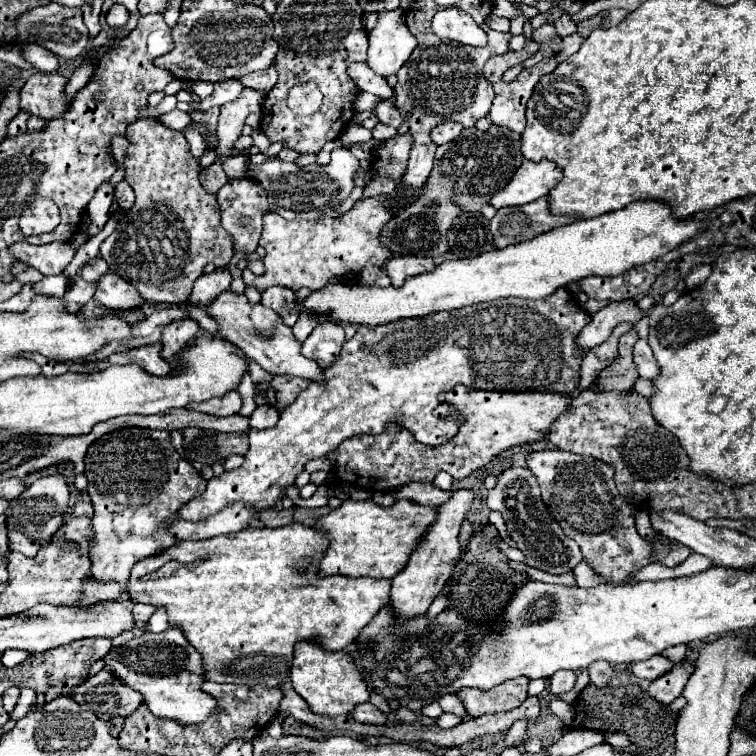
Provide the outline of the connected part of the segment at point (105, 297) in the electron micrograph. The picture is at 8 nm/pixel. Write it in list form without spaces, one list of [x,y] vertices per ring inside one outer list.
[[[104,274],[98,280],[98,290],[94,298],[112,310],[132,310],[132,308],[142,308],[148,304],[140,296],[140,292],[132,288],[132,284],[128,284],[116,274]]]

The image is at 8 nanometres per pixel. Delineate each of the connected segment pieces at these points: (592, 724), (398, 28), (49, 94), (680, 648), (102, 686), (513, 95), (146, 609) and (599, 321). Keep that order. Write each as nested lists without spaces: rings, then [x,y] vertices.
[[[588,684],[576,704],[574,704],[574,720],[570,726],[564,726],[562,732],[586,728],[598,732],[624,732],[632,740],[638,750],[654,750],[666,738],[674,736],[676,732],[676,710],[668,710],[668,706],[652,700],[646,690],[636,684],[628,686],[594,686]]]
[[[384,10],[378,14],[378,24],[370,32],[366,62],[376,74],[390,76],[402,68],[416,46],[418,40],[408,32],[408,26],[404,24],[404,10]]]
[[[32,74],[20,90],[20,108],[44,120],[54,120],[68,110],[64,86],[66,78],[60,74]]]
[[[680,644],[680,645],[666,648],[661,653],[661,655],[663,655],[664,657],[667,657],[673,663],[678,663],[686,658],[685,653],[686,653],[686,645]]]
[[[100,670],[96,676],[72,688],[70,698],[80,702],[86,710],[94,712],[102,720],[110,720],[114,716],[126,718],[142,704],[140,692],[134,692],[120,680],[110,678],[106,670]]]
[[[556,56],[546,58],[542,62],[538,62],[532,68],[526,68],[518,74],[518,78],[510,84],[506,82],[498,82],[494,84],[494,92],[496,98],[492,102],[490,108],[490,118],[496,126],[504,126],[508,130],[514,130],[518,134],[524,132],[526,126],[526,102],[534,92],[534,86],[538,84],[538,80],[552,72],[560,62],[556,60]]]
[[[136,604],[132,610],[132,616],[136,620],[136,628],[144,628],[144,624],[150,620],[150,616],[154,614],[156,608],[148,606],[148,604]]]
[[[624,300],[624,302],[612,302],[606,308],[602,308],[600,312],[596,312],[592,316],[592,320],[588,322],[588,326],[580,332],[580,336],[576,338],[576,346],[584,352],[600,346],[602,342],[608,340],[608,336],[612,334],[612,330],[620,324],[620,322],[638,322],[642,318],[642,310],[634,304],[634,300]]]

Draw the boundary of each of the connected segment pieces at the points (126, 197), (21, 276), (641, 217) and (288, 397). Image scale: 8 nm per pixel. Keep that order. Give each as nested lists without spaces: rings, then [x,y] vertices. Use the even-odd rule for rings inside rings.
[[[122,180],[116,186],[116,200],[118,200],[118,206],[122,210],[130,210],[132,208],[132,204],[134,204],[134,190],[132,190],[132,186],[126,180]]]
[[[20,262],[20,264],[16,264],[16,268],[14,268],[14,278],[20,280],[20,282],[40,282],[40,280],[44,278],[44,274],[38,272],[36,268]]]
[[[656,200],[632,202],[622,210],[608,212],[600,218],[572,222],[568,226],[550,230],[546,234],[540,234],[540,236],[536,236],[534,240],[528,240],[528,242],[512,244],[508,248],[492,250],[492,252],[486,252],[486,254],[480,254],[480,256],[474,256],[474,258],[444,260],[432,272],[412,276],[400,288],[394,288],[392,284],[386,286],[386,288],[368,286],[368,284],[340,284],[340,282],[338,284],[326,284],[322,290],[312,292],[304,300],[304,304],[296,304],[296,308],[300,312],[304,310],[308,314],[326,316],[328,320],[340,320],[340,322],[350,322],[350,324],[356,324],[356,326],[374,328],[374,326],[390,324],[390,322],[404,320],[404,318],[426,318],[426,316],[436,314],[436,312],[450,312],[450,310],[458,310],[458,308],[464,308],[464,306],[472,306],[472,304],[480,304],[480,302],[492,302],[492,300],[508,298],[508,296],[538,300],[538,298],[550,296],[556,288],[568,286],[570,282],[578,282],[578,280],[588,278],[588,276],[616,276],[616,274],[622,274],[622,272],[630,270],[632,266],[640,266],[640,264],[646,264],[650,260],[656,260],[656,258],[664,256],[666,252],[674,250],[676,246],[680,246],[682,242],[696,236],[698,230],[704,228],[704,226],[706,224],[696,222],[696,220],[676,220],[672,216],[670,206],[664,204],[664,202],[656,202]]]
[[[274,376],[270,386],[276,392],[276,410],[282,412],[288,404],[292,404],[292,400],[296,400],[296,396],[308,388],[310,380],[304,378],[296,378],[296,376]]]

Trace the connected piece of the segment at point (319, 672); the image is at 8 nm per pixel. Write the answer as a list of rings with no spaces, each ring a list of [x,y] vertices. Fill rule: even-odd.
[[[314,638],[300,640],[296,644],[290,682],[294,690],[308,702],[310,710],[320,716],[334,718],[340,714],[350,714],[356,704],[370,700],[370,690],[362,678],[360,668],[352,664],[352,656],[348,656],[346,650],[328,652]]]

